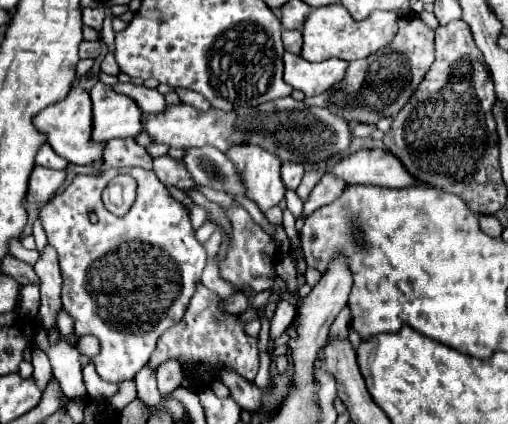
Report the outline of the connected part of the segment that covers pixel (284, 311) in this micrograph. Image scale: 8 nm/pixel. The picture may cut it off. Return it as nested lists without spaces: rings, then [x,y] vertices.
[[[280,300],[278,302],[278,308],[274,312],[274,318],[272,318],[272,326],[270,326],[270,342],[268,342],[268,356],[274,354],[274,340],[294,322],[294,316],[296,316],[296,310],[292,304],[288,304],[286,300]]]

